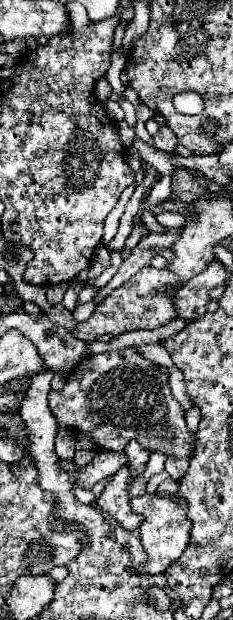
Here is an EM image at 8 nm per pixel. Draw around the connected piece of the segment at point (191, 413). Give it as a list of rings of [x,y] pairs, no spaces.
[[[190,407],[188,411],[186,411],[186,427],[188,427],[188,431],[190,433],[196,433],[196,429],[198,429],[198,423],[200,423],[200,411],[196,409],[196,407]]]

